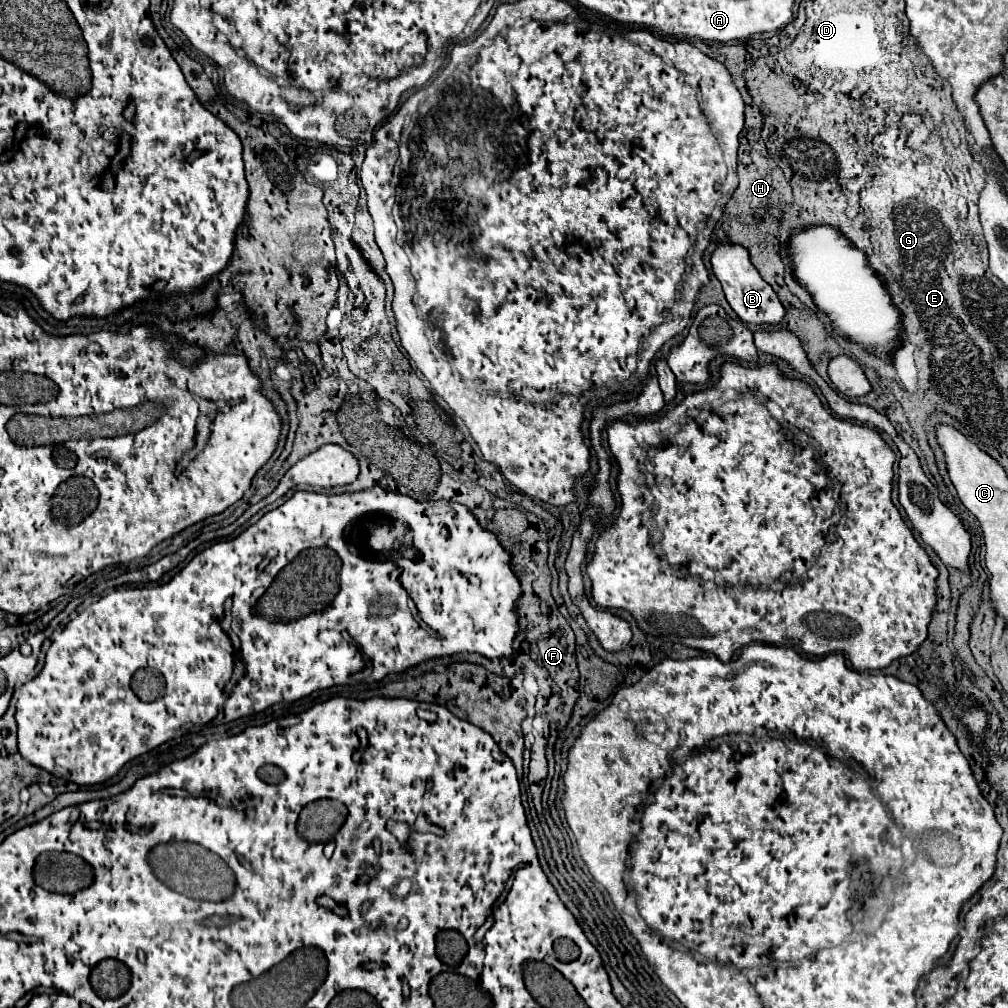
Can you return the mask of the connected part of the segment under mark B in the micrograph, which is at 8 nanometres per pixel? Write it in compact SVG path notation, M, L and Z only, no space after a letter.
M720 245L714 253L712 253L712 271L714 275L720 279L722 289L726 293L726 299L732 307L732 311L750 325L780 325L784 321L784 305L780 303L776 291L762 279L762 275L758 273L758 269L752 265L748 251L740 245Z

